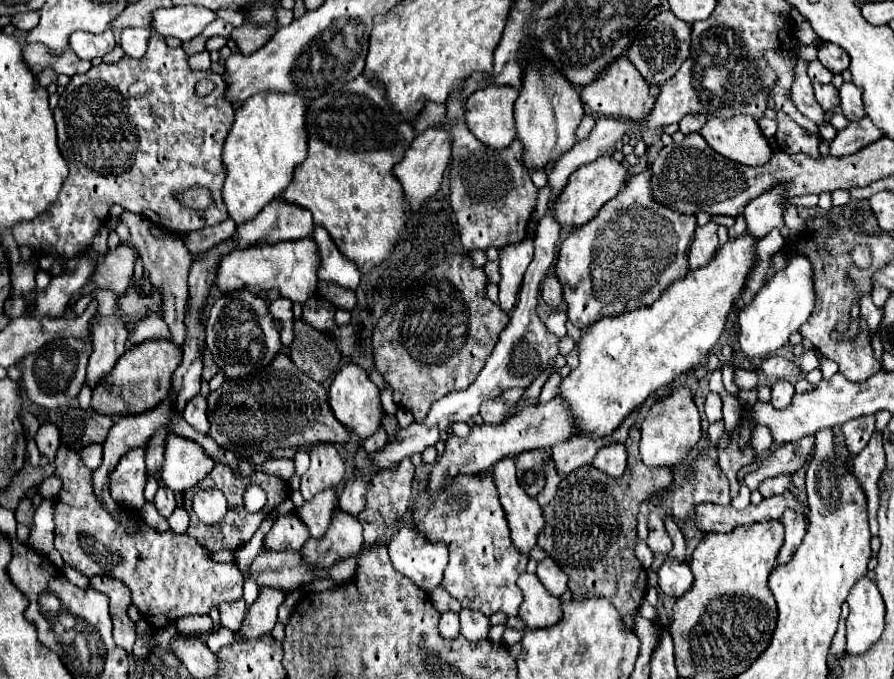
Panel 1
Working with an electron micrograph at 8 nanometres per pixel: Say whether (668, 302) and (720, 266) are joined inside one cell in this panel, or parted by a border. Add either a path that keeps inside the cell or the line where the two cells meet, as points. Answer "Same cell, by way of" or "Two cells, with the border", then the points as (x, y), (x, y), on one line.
Same cell, by way of (684, 297)

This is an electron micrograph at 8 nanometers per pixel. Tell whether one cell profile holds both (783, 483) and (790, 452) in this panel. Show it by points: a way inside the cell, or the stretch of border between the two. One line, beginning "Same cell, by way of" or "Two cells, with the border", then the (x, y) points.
Two cells, with the border (758, 489), (760, 487), (760, 484), (765, 479), (770, 479), (771, 477), (776, 477), (784, 474), (791, 475)

